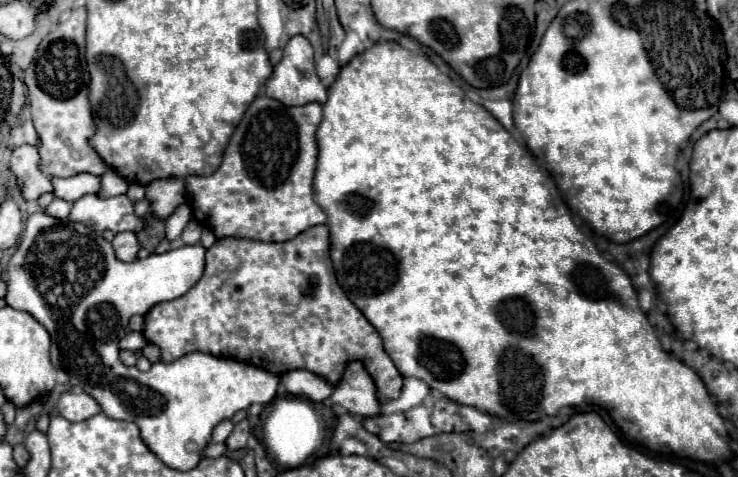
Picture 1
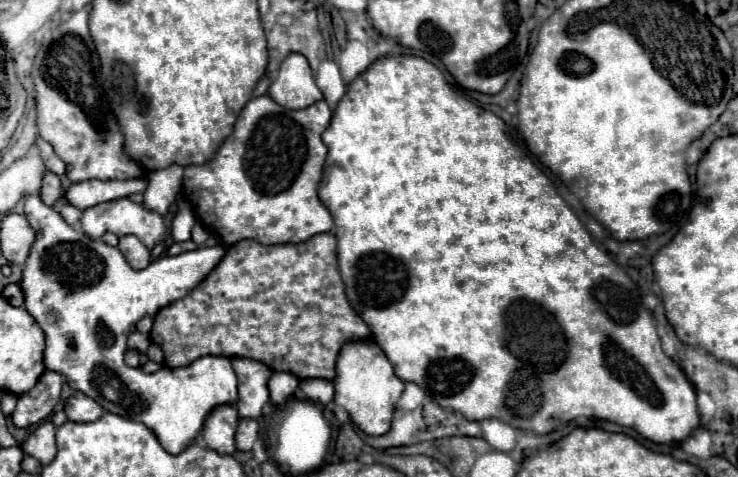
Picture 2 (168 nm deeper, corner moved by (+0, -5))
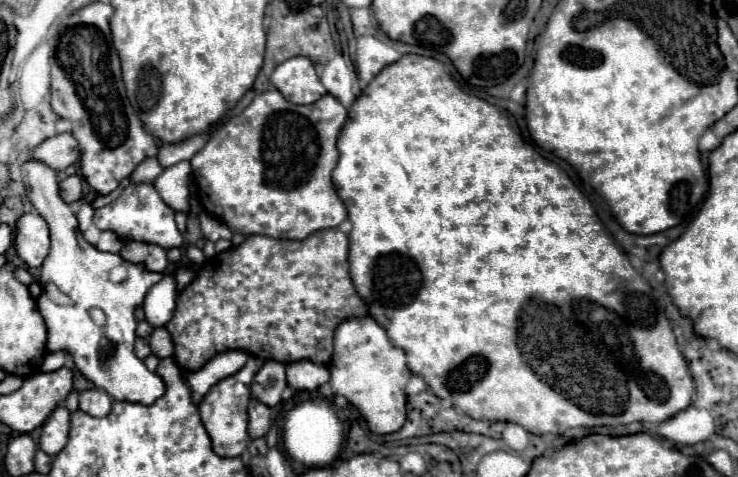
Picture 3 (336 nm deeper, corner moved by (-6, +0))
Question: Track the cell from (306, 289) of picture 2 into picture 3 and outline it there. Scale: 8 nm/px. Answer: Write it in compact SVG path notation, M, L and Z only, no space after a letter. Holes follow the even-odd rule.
M322 229L322 231L316 231L314 235L310 235L308 239L302 239L302 241L286 241L286 239L266 237L266 235L250 235L246 239L246 243L242 243L234 249L228 249L224 253L218 253L216 257L208 259L200 267L198 275L192 279L192 283L188 287L182 289L182 293L178 297L178 307L176 307L174 319L170 321L168 333L174 339L174 361L184 371L198 371L208 359L212 359L214 355L224 353L224 351L244 351L248 355L254 355L260 359L274 359L280 363L292 363L292 361L308 359L314 363L328 365L330 357L332 357L332 333L334 333L336 325L342 323L344 319L350 319L350 317L364 317L366 313L368 313L368 307L362 301L362 297L356 293L352 279L350 279L350 273L348 273L348 235L346 233L342 233L340 229Z

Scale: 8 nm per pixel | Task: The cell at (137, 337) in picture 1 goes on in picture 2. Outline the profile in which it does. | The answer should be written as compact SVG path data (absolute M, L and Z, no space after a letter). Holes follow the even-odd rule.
M132 332L128 336L128 350L136 350L136 352L146 352L150 346L150 336L142 334L142 332Z

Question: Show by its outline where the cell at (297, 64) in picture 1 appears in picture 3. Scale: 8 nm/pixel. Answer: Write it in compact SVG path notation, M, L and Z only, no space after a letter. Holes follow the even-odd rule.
M292 57L282 61L272 77L270 83L286 97L290 103L308 105L318 101L322 95L326 95L326 89L322 87L314 65L308 57Z

